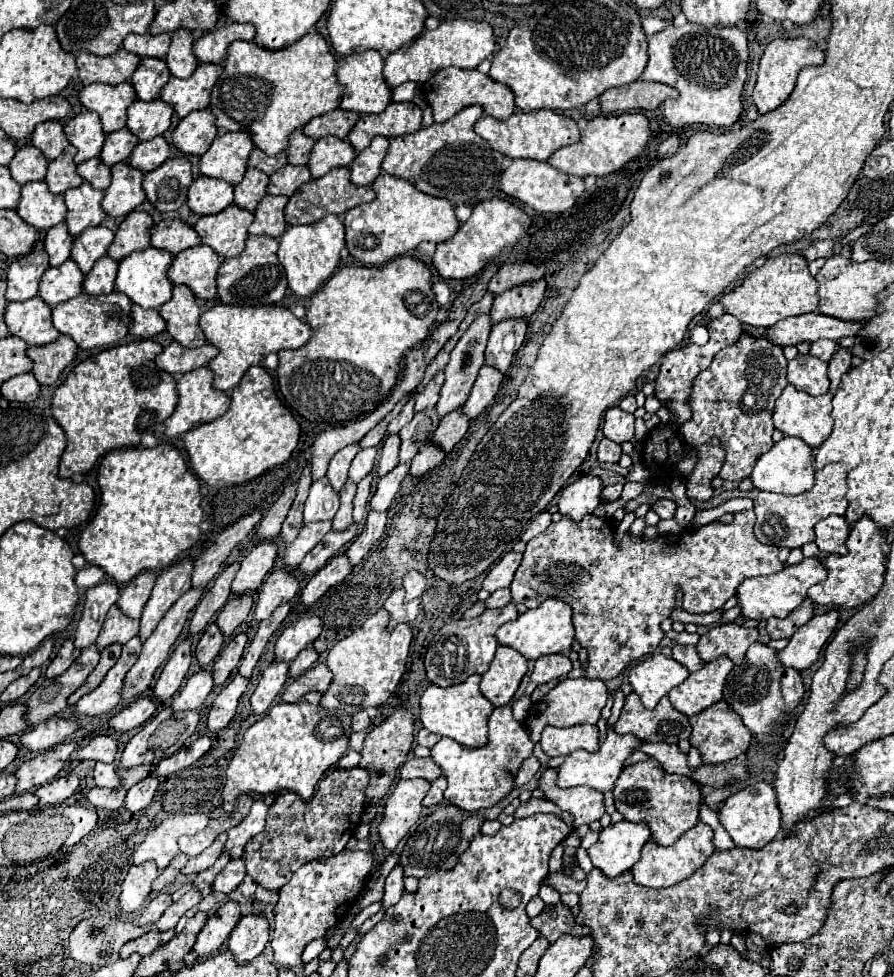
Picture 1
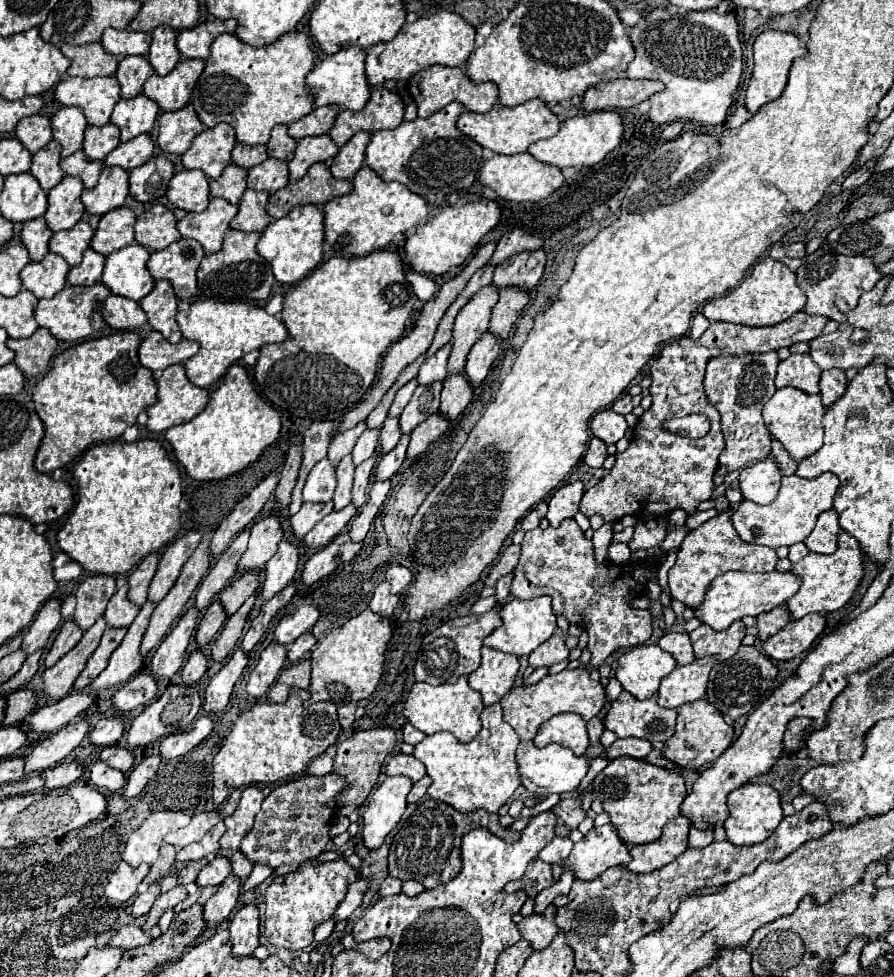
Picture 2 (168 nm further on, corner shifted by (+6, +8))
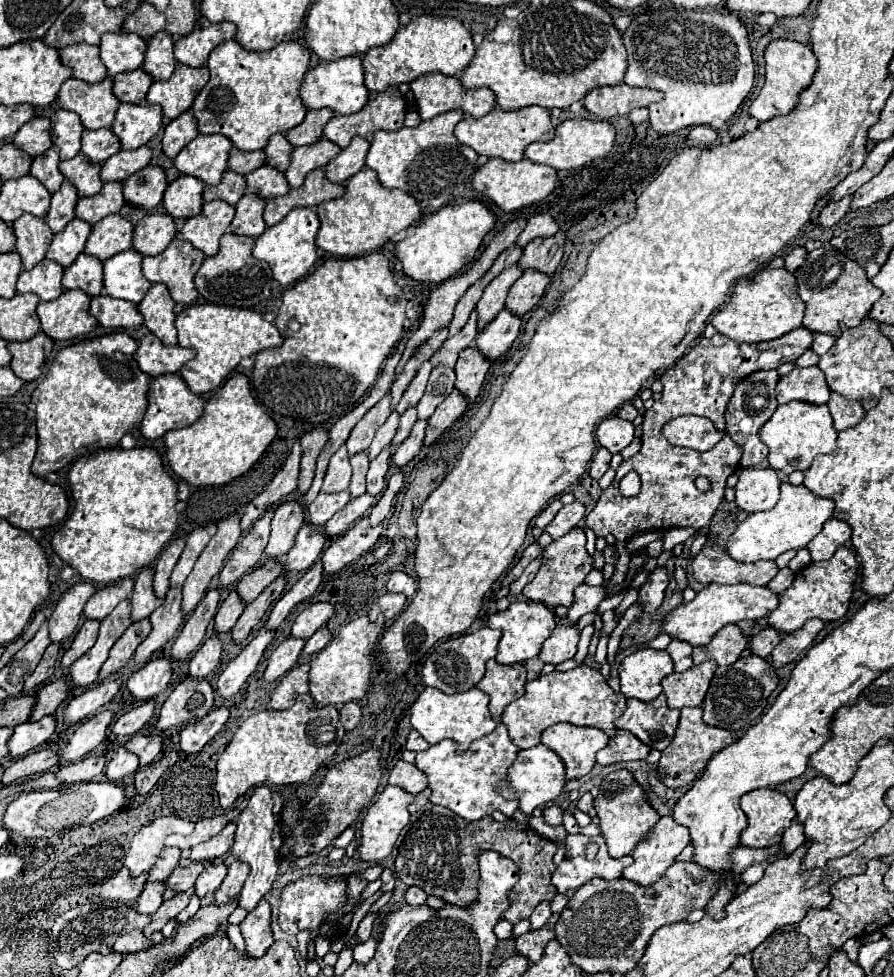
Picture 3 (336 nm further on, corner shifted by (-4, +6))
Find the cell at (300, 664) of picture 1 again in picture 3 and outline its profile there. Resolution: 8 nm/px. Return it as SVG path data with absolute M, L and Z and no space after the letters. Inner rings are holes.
M325 626L319 628L319 630L307 640L307 644L305 644L305 648L303 648L303 654L305 654L305 656L317 654L319 650L323 650L323 648L329 644L329 640L331 640L331 632L329 632Z

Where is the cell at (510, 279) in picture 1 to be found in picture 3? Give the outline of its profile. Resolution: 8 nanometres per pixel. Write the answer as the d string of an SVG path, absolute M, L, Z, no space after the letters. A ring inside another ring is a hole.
M537 214L533 218L529 218L525 230L519 234L517 238L517 246L519 248L525 248L531 240L535 238L549 238L549 236L555 236L557 232L557 222L549 216L549 214Z

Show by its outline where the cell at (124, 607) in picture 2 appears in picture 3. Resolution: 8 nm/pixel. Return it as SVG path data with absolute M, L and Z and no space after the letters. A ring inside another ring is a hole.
M145 568L139 572L139 576L135 578L135 588L133 588L133 596L131 596L131 620L139 622L143 618L149 618L151 612L161 604L161 600L157 600L153 596L153 570Z

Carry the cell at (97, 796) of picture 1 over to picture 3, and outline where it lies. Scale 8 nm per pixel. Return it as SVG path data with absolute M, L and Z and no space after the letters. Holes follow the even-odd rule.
M119 748L117 754L113 756L113 760L107 764L105 776L109 782L121 784L121 782L131 780L133 774L137 772L137 768L139 768L139 760L131 752L125 752L125 748Z

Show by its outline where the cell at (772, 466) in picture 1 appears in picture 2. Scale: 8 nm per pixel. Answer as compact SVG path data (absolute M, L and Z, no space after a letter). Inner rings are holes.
M769 458L743 468L739 474L739 490L743 494L743 500L755 504L769 504L771 500L775 500L779 482L779 466Z

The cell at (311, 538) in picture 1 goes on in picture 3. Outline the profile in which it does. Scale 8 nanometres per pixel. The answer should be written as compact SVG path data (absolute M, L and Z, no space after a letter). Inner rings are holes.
M335 492L335 494L319 494L307 506L307 522L313 526L323 526L337 510L341 510L349 502L349 492Z

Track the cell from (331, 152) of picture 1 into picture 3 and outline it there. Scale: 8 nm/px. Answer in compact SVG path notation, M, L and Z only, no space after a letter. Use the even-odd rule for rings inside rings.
M327 138L317 140L309 146L299 146L293 150L291 156L291 168L285 172L285 178L291 188L299 188L305 182L305 176L315 168L325 168L331 158L335 158L341 152L337 144L333 144Z

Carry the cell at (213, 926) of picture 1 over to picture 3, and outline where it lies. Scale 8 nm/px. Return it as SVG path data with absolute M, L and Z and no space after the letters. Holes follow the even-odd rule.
M233 860L229 866L229 874L225 876L223 884L219 886L219 890L215 892L215 900L217 900L217 906L223 906L227 902L231 902L233 898L239 896L247 876L249 876L249 866L247 864L241 864L237 860Z

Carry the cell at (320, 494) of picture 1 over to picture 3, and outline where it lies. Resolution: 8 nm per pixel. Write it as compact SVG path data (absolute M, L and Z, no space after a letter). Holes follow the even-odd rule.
M341 446L339 452L331 456L331 462L329 462L329 468L327 468L321 492L327 492L327 494L343 492L343 490L347 490L349 480L351 480L349 456L347 456L347 448Z

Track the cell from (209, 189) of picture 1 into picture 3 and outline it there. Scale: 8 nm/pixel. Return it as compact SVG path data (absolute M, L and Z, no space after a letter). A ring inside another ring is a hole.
M181 174L177 180L173 180L163 196L163 204L167 214L173 218L193 218L199 216L203 210L203 190L205 184L189 174Z

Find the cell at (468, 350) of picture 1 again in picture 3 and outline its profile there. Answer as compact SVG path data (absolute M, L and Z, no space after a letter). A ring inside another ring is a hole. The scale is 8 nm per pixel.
M515 264L513 268L501 272L483 292L475 312L477 312L477 332L481 332L487 324L491 324L491 320L495 320L495 316L505 308L505 300L509 294L509 288L513 286L513 282L521 276L521 268Z

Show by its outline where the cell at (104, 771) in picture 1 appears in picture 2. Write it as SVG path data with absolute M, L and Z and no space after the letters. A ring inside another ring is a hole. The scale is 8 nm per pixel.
M109 746L101 752L101 760L121 772L127 772L135 762L135 752L127 746Z

